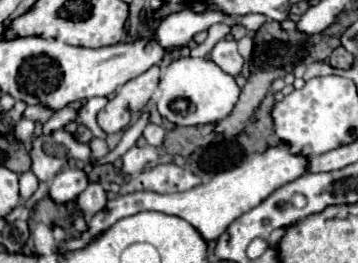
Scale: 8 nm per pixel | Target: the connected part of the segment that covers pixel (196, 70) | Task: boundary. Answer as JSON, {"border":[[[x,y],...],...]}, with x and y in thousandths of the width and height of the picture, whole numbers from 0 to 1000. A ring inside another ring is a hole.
{"border":[[[503,217],[464,247],[453,300],[441,316],[436,414],[453,452],[520,483],[520,475],[575,475],[620,460],[654,414],[670,361],[670,331],[654,293],[626,278],[592,224],[575,217]]]}

